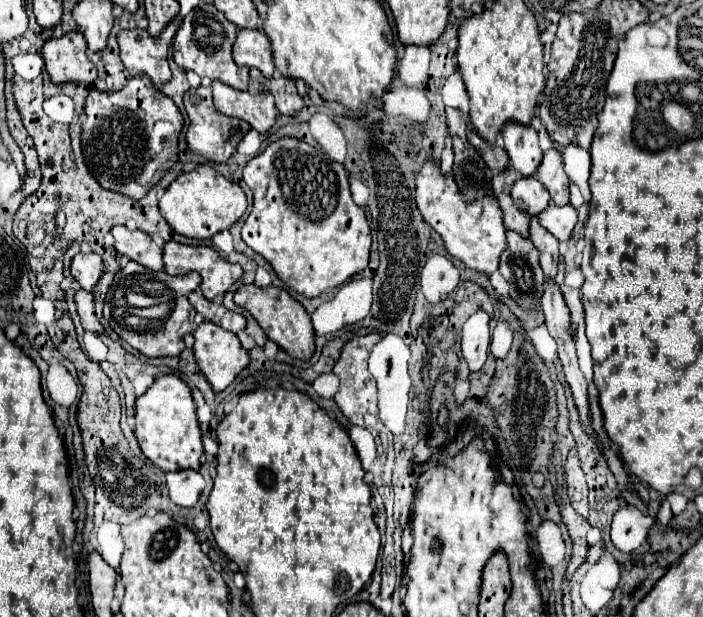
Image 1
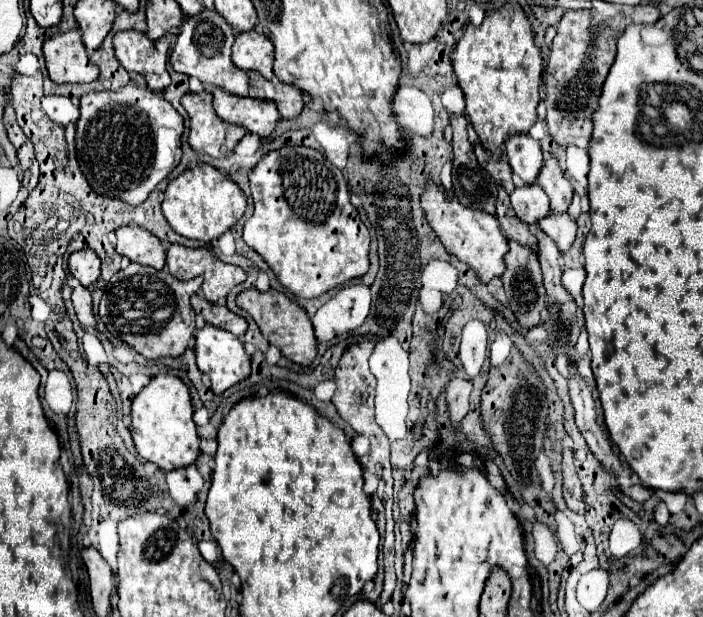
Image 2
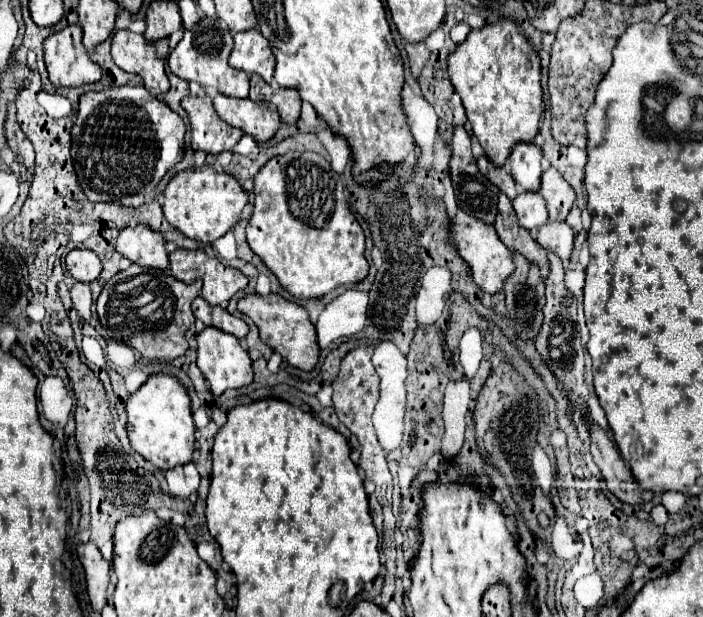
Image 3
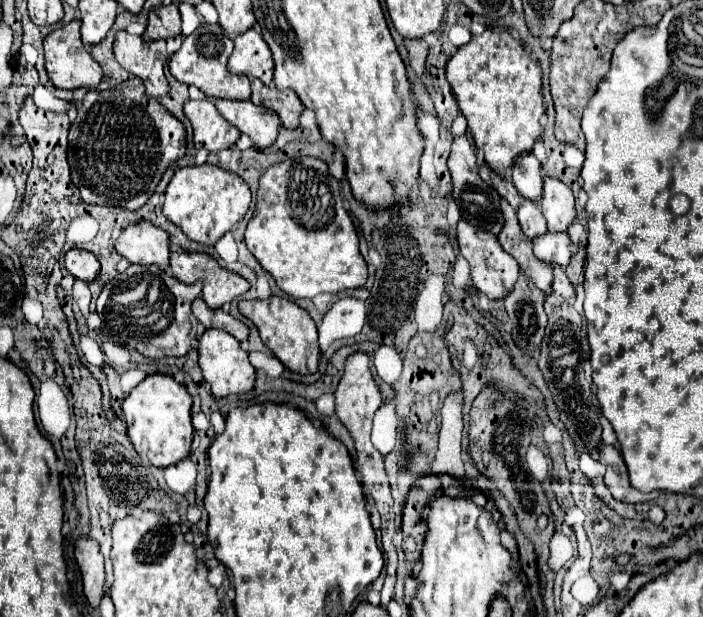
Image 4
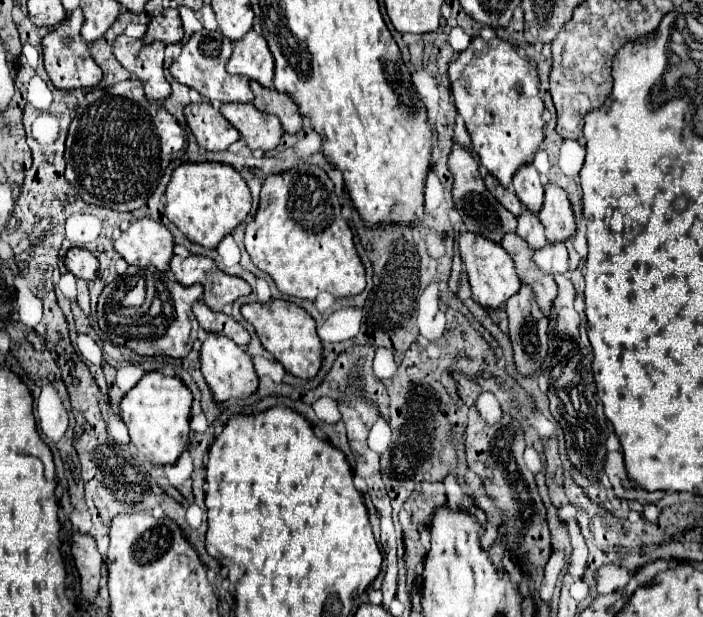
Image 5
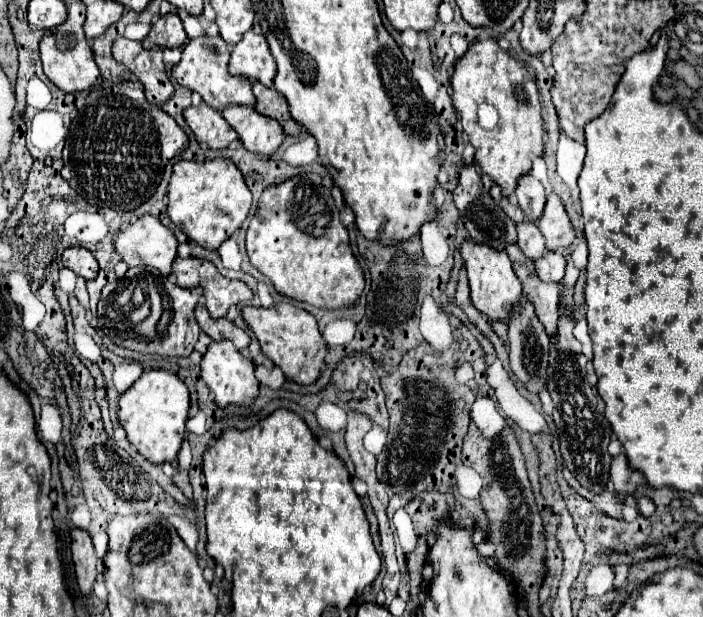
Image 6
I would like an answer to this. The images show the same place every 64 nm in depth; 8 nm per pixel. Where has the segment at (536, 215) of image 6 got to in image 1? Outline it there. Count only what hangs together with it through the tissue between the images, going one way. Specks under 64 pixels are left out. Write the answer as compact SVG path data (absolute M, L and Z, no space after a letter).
M506 124L502 130L504 148L510 158L510 166L520 176L534 176L542 160L542 150L538 146L538 134L532 126Z

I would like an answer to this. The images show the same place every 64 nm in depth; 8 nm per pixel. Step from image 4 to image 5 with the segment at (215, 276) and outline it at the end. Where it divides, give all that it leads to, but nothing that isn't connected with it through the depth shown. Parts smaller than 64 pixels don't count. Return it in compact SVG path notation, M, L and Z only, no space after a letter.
M174 256L170 262L170 270L182 286L202 284L204 304L214 312L222 312L226 304L232 304L252 292L248 282L220 272L216 264L206 256Z

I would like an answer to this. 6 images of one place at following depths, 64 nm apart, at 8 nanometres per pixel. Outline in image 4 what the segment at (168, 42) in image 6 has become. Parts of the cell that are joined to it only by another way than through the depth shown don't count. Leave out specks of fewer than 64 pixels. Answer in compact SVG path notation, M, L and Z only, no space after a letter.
M176 4L162 6L150 12L148 16L148 28L142 36L144 42L152 40L168 40L180 36L180 12Z

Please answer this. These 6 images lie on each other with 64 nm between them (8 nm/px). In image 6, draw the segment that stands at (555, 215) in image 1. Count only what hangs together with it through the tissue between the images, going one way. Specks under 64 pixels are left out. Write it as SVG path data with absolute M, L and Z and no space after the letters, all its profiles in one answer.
M546 252L540 260L536 260L536 274L544 282L560 282L564 278L566 260L560 252Z

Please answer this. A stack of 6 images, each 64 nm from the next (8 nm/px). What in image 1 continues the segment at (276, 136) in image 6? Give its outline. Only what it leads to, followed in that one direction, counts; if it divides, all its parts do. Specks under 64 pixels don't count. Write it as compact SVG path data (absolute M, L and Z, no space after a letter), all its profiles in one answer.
M218 80L212 82L212 90L214 90L214 106L220 114L240 118L260 134L268 132L274 126L278 112L272 98L252 96L248 92L230 88Z

